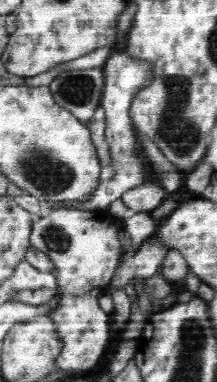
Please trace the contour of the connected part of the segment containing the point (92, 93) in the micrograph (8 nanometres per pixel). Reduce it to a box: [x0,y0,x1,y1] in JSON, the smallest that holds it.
[50,70,105,124]

